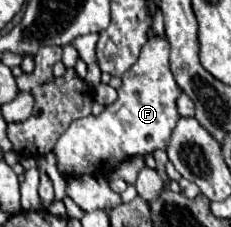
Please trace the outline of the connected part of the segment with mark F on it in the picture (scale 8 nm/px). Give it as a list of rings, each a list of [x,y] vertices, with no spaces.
[[[153,36],[147,40],[147,44],[141,48],[139,60],[123,74],[123,84],[119,88],[119,96],[113,104],[105,106],[99,116],[85,116],[75,120],[57,140],[53,152],[57,154],[57,168],[63,176],[83,176],[89,172],[99,170],[111,170],[123,160],[155,150],[165,150],[169,144],[169,136],[173,134],[173,128],[177,120],[181,118],[177,112],[177,98],[181,94],[181,88],[177,86],[171,70],[169,70],[169,42],[165,38]]]

